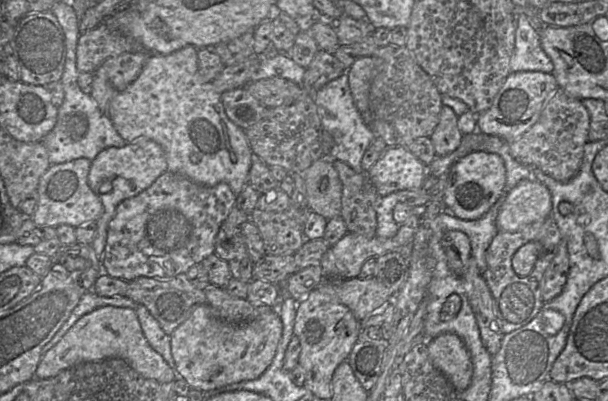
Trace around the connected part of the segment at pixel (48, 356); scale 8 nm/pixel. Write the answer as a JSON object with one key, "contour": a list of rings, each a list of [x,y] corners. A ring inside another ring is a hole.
{"contour":[[[103,306],[83,315],[64,336],[41,356],[35,379],[47,379],[76,364],[107,358],[121,358],[141,376],[160,383],[175,381],[176,372],[146,340],[136,311],[131,308]]]}

